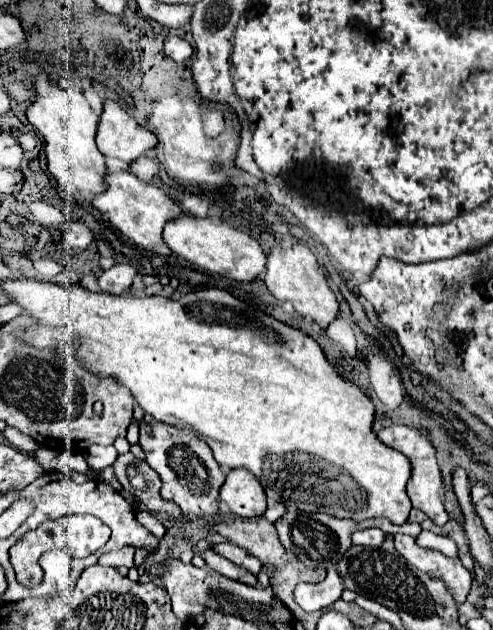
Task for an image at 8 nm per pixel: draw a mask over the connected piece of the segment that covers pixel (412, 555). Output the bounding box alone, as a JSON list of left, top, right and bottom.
[394,534,472,604]

